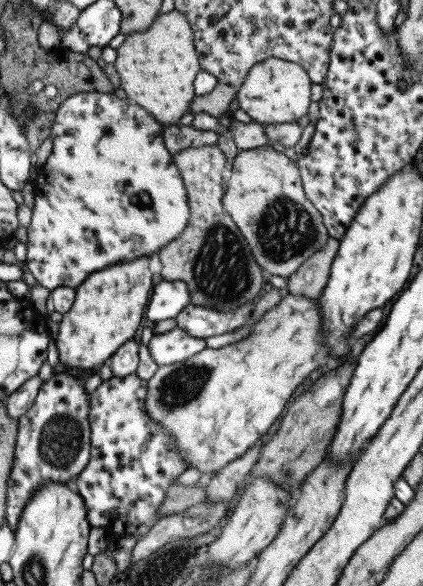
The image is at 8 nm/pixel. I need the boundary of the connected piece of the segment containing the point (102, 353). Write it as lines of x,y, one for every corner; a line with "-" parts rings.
150,256
137,257
132,261
125,261
107,265
100,271
91,273
86,281
75,289
76,297
72,307
63,315
59,323
59,332
54,339
59,351
59,361
64,363
71,371
77,367
80,371
93,369
98,364
102,365
106,359
128,340
132,340
137,333
146,305
151,299
152,272
150,272

